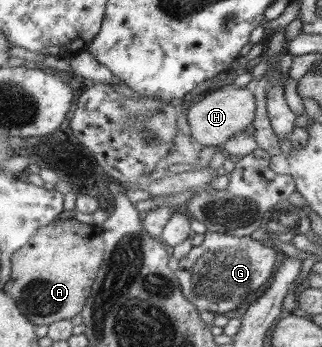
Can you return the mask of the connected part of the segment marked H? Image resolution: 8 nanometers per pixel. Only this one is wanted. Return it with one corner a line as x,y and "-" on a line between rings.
229,82
224,83
222,88
207,92
199,102
191,103
186,111
186,120
192,136
202,146
220,147
234,134
244,132
253,123
256,107
252,87
240,88

